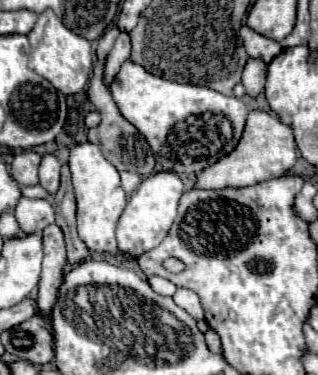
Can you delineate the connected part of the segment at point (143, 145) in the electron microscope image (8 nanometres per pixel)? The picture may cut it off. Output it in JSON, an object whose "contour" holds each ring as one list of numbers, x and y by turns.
{"contour":[[112,27,108,29,100,41,98,41,98,47,96,47,96,55,98,55,98,61,94,65,94,75,92,75,92,81,90,81,90,87,88,87,88,99,90,103,100,111,102,115,102,123,96,127,96,129,90,129,88,131,88,141,98,145,100,151,104,153,104,157,118,169,118,171,132,171,132,173,138,173,142,177,150,175,154,171,154,155,152,155,152,149,150,145,146,143,146,139,142,137,142,133,132,125,128,123,122,113,118,111,108,87,102,83,102,71,104,71,104,59,108,55,108,51,112,49,116,37,118,37,118,27]]}

